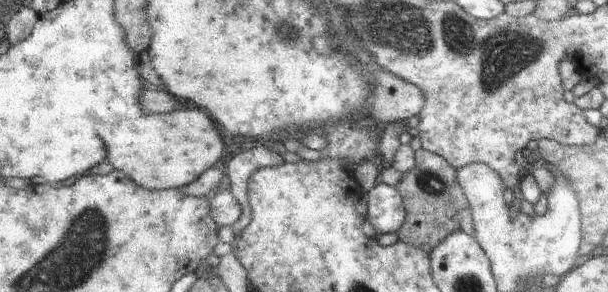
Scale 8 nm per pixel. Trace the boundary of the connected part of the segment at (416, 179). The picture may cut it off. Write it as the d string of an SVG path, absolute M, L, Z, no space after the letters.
M427 150L414 151L415 165L402 174L396 185L404 198L407 219L396 233L399 242L424 250L428 254L448 233L463 230L474 232L473 218L469 202L456 180L456 169L440 155Z

